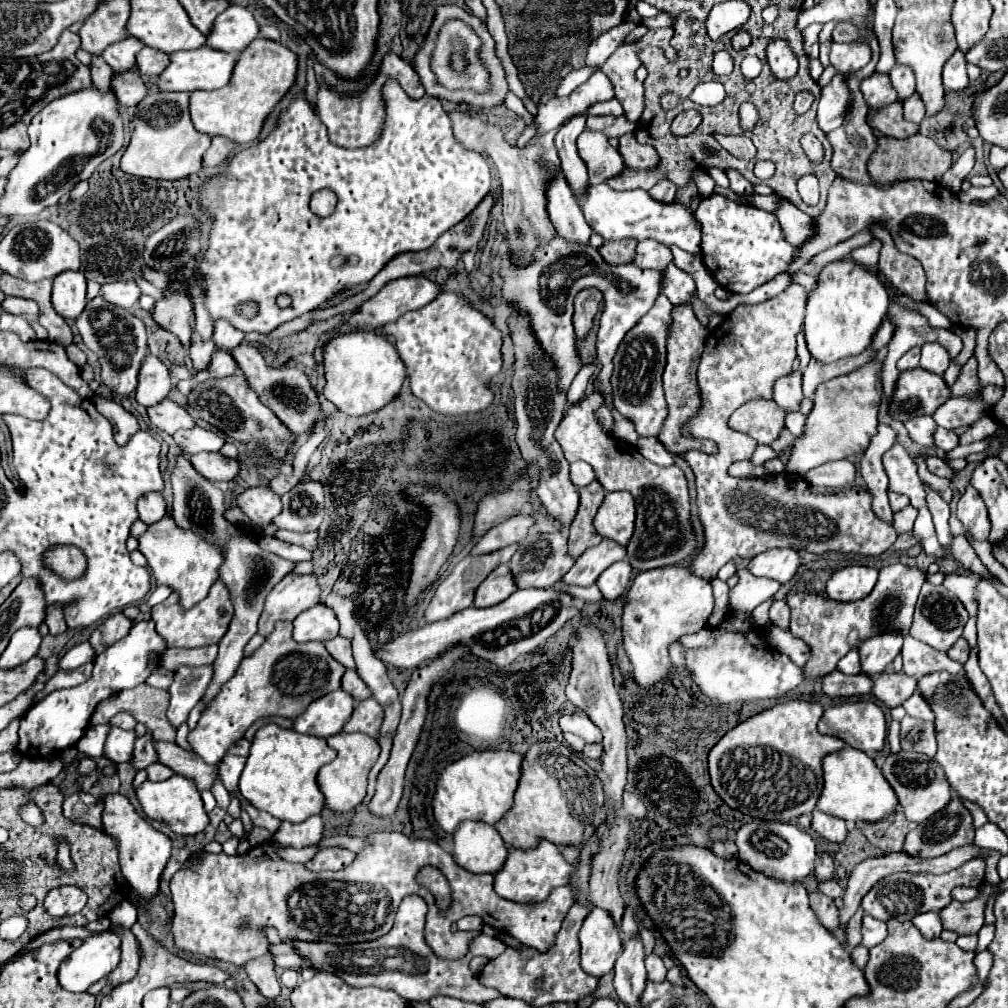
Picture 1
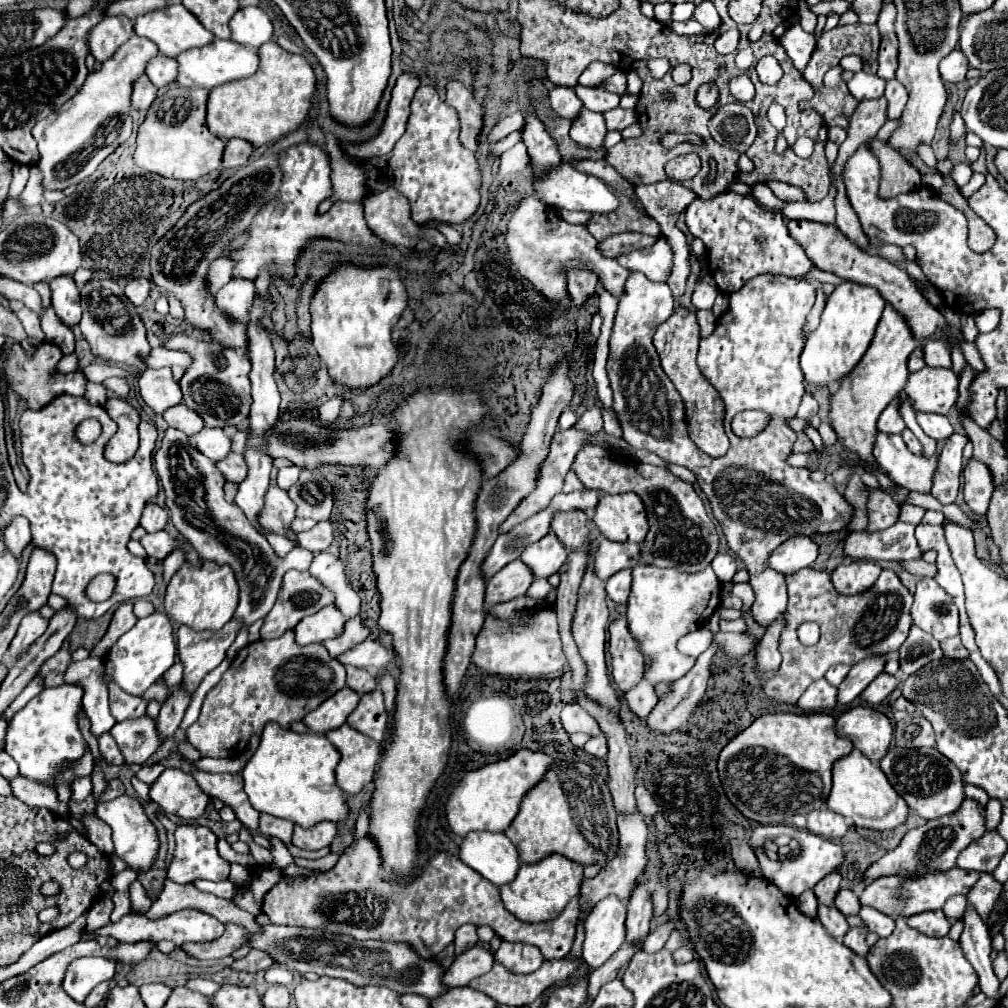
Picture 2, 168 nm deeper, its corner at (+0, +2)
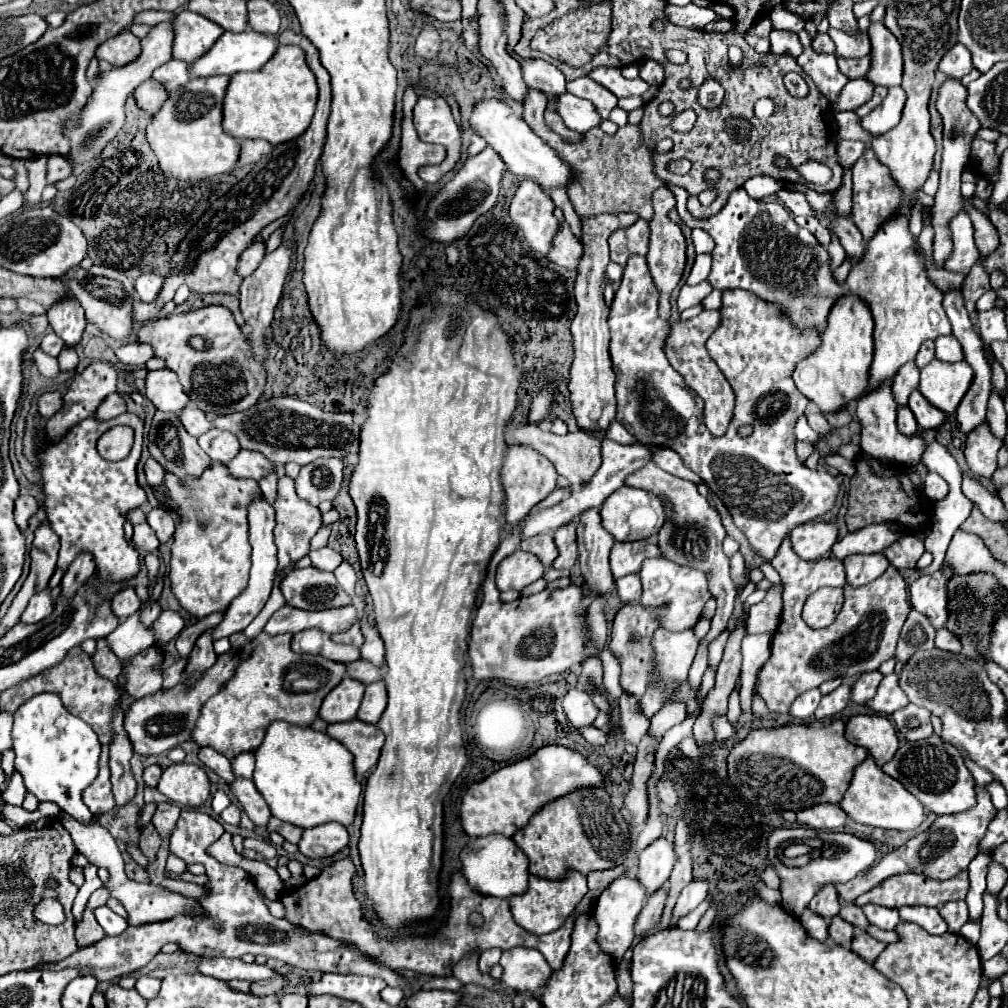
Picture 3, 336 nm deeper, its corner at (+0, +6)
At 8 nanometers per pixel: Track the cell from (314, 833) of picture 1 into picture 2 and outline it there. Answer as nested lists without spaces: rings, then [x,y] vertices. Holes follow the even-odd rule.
[[[318,822],[314,828],[294,826],[292,844],[302,848],[302,850],[320,850],[320,848],[332,844],[334,836],[336,836],[334,822]]]

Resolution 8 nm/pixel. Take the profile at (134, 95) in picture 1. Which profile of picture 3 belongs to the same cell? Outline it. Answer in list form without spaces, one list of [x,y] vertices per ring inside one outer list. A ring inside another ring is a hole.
[[[146,80],[146,84],[140,84],[134,90],[134,98],[136,98],[138,108],[142,108],[148,114],[154,114],[160,110],[160,106],[168,98],[168,94],[162,88],[162,84],[158,84],[156,80]]]

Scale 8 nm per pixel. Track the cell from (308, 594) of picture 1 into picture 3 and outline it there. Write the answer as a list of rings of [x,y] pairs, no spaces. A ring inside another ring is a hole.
[[[314,566],[296,568],[280,584],[288,606],[300,610],[326,610],[350,606],[352,598],[336,584],[332,572],[322,572]]]

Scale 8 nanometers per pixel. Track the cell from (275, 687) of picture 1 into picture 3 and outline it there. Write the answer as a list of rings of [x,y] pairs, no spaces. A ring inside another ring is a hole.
[[[260,632],[240,652],[242,664],[226,688],[212,696],[198,718],[192,738],[198,746],[210,746],[226,758],[236,758],[242,752],[254,752],[272,720],[310,726],[318,718],[324,696],[346,676],[346,664],[330,662],[322,656],[294,654],[290,650],[290,634],[270,636]]]

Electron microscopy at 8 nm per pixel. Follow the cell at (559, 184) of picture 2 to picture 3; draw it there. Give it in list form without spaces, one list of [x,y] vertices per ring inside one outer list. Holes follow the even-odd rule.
[[[482,98],[476,102],[472,116],[470,116],[472,130],[480,134],[490,148],[498,152],[498,156],[504,160],[506,168],[522,178],[534,178],[546,192],[550,192],[556,186],[566,186],[572,168],[566,166],[566,162],[550,148],[546,146],[534,132],[530,132],[530,126],[502,100],[502,98]]]

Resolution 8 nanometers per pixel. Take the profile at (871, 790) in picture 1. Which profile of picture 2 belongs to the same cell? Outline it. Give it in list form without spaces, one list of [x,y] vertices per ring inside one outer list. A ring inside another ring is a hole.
[[[852,750],[848,756],[842,756],[840,760],[834,762],[834,768],[832,768],[832,792],[830,792],[828,800],[826,800],[826,806],[830,810],[834,810],[836,814],[842,814],[846,818],[856,820],[858,824],[854,824],[854,826],[862,826],[862,828],[870,828],[870,830],[896,828],[910,814],[908,804],[890,786],[888,778],[882,772],[882,768],[876,762],[872,762],[870,758],[862,756],[862,752],[858,752],[858,750]],[[884,816],[888,816],[888,824],[870,824],[872,820],[884,818]]]

